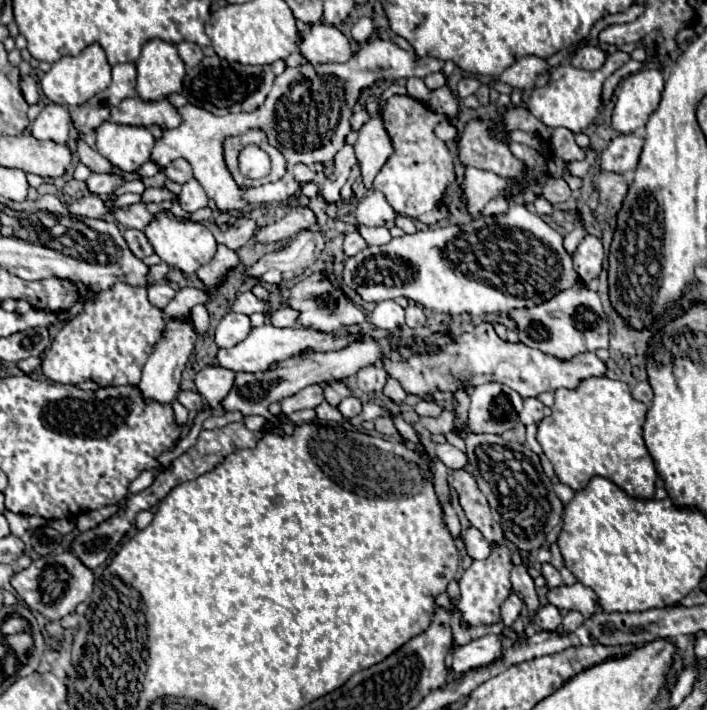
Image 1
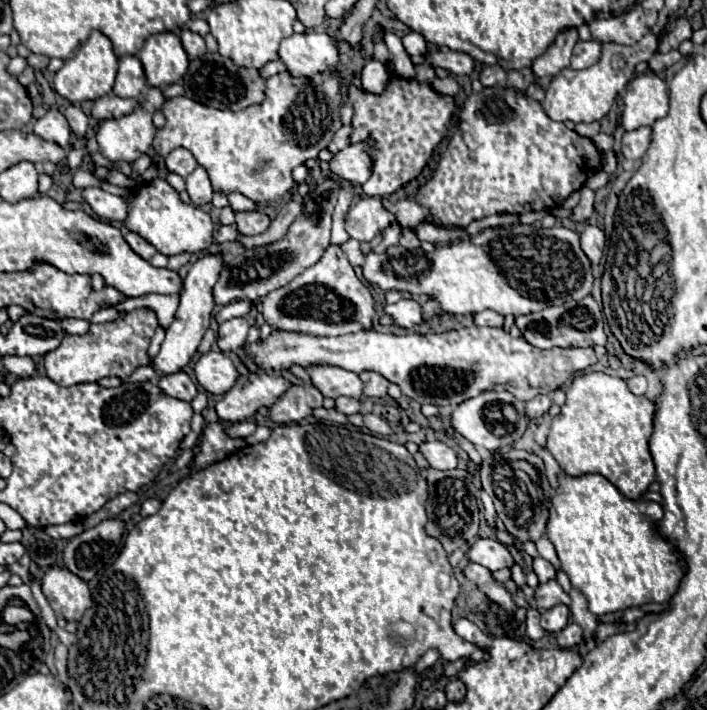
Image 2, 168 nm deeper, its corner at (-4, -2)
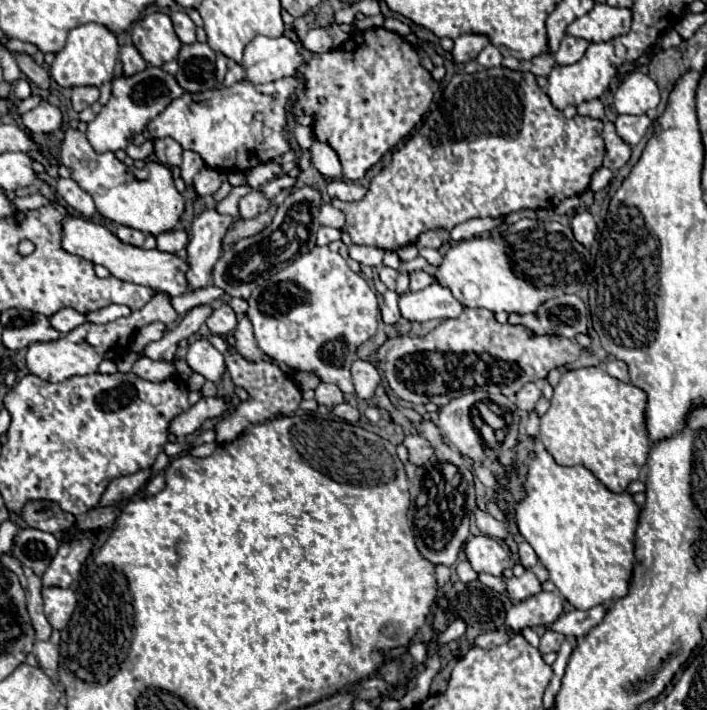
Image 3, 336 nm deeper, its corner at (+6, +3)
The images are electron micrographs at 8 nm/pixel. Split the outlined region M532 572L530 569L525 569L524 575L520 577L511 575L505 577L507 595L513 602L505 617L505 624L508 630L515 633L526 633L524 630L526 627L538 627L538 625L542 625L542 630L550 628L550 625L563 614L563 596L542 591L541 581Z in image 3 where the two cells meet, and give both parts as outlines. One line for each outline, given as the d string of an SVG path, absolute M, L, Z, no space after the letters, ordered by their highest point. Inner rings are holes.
M525 569L520 577L506 576L507 595L513 603L522 602L542 592L542 584L538 577L530 569Z
M542 591L525 601L513 603L505 617L505 624L508 630L515 633L526 633L526 627L538 625L542 625L542 630L550 628L563 614L563 604L563 596Z

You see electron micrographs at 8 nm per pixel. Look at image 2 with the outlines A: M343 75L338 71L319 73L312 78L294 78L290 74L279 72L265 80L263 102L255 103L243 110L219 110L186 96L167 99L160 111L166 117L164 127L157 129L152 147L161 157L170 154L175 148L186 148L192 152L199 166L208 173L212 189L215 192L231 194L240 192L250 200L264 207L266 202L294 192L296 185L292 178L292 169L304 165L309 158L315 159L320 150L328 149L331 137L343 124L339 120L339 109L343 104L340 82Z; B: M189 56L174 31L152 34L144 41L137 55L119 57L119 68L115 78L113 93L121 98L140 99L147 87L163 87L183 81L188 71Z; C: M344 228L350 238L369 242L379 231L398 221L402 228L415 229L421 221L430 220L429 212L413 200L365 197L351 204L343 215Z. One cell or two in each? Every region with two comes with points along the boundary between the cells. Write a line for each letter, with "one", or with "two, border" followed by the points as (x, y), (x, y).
A: one
B: two, border (137, 54), (145, 74), (147, 86)
C: two, border (381, 199), (380, 202), (395, 215), (396, 220)

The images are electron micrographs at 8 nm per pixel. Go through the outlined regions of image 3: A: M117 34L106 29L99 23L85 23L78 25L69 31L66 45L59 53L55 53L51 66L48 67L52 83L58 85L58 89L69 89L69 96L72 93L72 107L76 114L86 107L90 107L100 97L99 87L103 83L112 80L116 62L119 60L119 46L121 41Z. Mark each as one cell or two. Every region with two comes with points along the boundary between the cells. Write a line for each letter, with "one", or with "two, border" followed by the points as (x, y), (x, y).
A: two, border (98, 88), (93, 85), (81, 85), (73, 86), (69, 90)

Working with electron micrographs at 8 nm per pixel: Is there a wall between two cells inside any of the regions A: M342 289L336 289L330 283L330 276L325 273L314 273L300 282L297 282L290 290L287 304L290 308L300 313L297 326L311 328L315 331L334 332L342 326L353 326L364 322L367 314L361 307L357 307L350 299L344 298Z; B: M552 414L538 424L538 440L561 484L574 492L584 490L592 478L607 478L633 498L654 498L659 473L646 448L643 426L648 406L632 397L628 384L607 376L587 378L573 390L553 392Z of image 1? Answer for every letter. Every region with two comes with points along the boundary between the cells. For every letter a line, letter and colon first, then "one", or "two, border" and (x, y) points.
A: one
B: one

